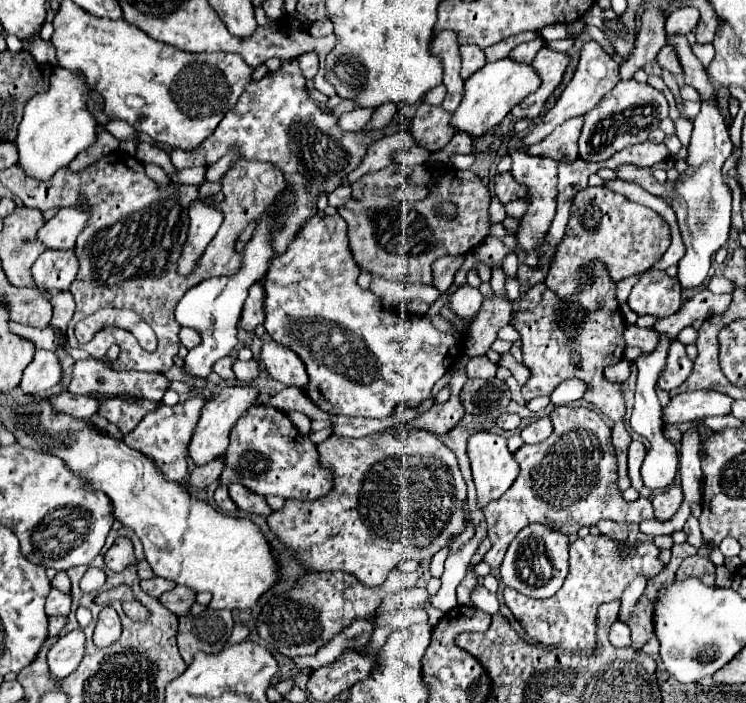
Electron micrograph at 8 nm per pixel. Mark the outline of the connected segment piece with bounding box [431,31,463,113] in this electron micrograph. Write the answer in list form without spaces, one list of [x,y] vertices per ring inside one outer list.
[[[453,31],[439,33],[431,43],[431,53],[441,59],[443,63],[443,85],[447,87],[447,95],[441,103],[443,109],[455,111],[463,97],[463,79],[459,77],[461,57],[459,57],[459,43]]]

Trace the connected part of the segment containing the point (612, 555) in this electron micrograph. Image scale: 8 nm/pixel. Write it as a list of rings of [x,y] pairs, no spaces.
[[[587,535],[583,539],[573,541],[569,545],[571,569],[569,569],[569,575],[567,575],[565,583],[563,583],[563,587],[559,589],[557,595],[539,601],[539,599],[531,599],[531,597],[521,595],[515,589],[505,587],[505,605],[511,609],[511,613],[515,615],[519,625],[525,629],[525,633],[529,637],[533,637],[535,641],[543,643],[545,647],[559,647],[559,649],[565,649],[565,651],[591,653],[595,649],[595,613],[597,613],[597,607],[601,603],[607,603],[607,601],[613,601],[613,599],[621,599],[623,589],[631,583],[631,579],[637,573],[643,573],[647,579],[651,579],[663,569],[663,563],[657,559],[659,549],[653,543],[649,543],[649,541],[635,543],[635,549],[631,551],[631,547],[629,547],[629,553],[621,553],[619,545],[621,545],[621,541],[605,537],[605,535],[597,535],[597,537],[595,535]]]

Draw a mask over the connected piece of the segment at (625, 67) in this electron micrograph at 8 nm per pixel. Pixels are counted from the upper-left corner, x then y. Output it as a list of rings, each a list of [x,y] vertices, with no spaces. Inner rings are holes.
[[[649,7],[641,17],[641,31],[635,39],[633,53],[619,65],[621,81],[633,79],[633,75],[653,61],[659,49],[665,45],[665,17],[661,11]]]

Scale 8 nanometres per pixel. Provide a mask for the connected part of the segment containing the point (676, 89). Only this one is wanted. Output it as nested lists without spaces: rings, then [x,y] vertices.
[[[662,70],[662,79],[665,82],[665,84],[669,87],[669,89],[671,90],[671,92],[676,100],[676,103],[677,103],[681,116],[683,118],[688,119],[691,122],[693,122],[693,119],[689,118],[685,114],[685,112],[682,110],[682,98],[680,96],[680,87],[678,86],[673,75],[671,75],[671,73],[667,73],[667,71],[665,71],[665,70]]]

